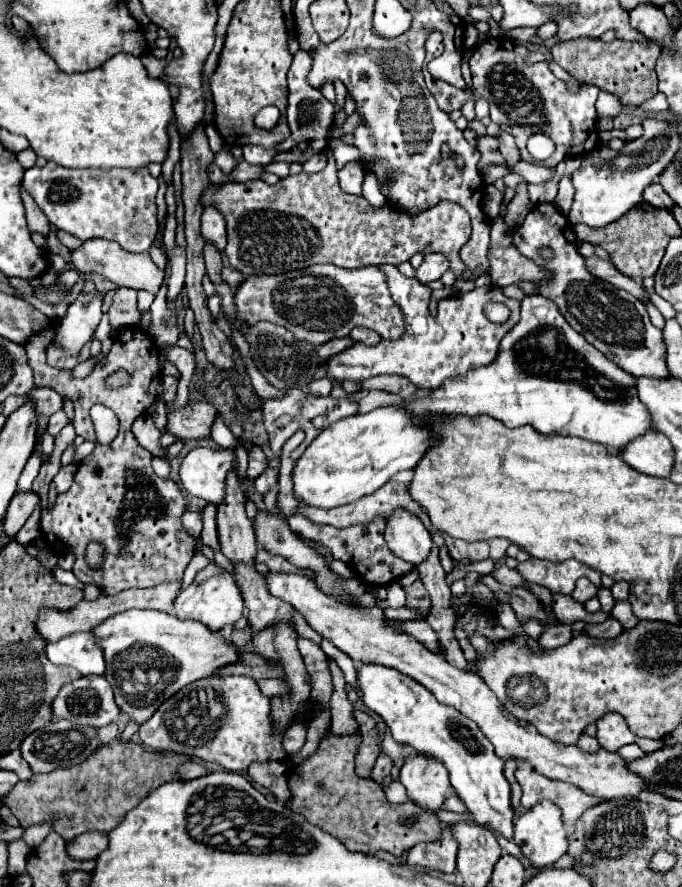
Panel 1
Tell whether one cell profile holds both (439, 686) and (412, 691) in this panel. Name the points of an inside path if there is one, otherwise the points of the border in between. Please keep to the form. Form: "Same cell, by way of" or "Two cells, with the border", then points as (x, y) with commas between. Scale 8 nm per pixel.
Two cells, with the border (396, 669), (431, 691), (438, 702), (450, 705), (456, 709)

